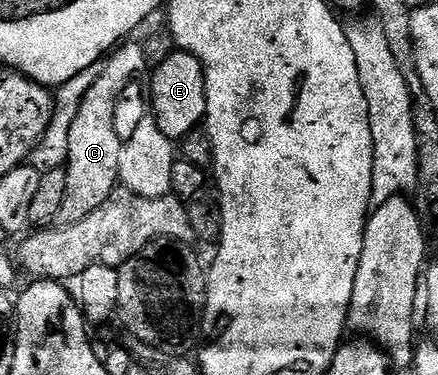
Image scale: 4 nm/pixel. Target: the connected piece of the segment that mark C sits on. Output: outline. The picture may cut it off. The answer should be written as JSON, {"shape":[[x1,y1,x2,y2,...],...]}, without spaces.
{"shape":[[121,44,107,58,108,66,103,66,100,78,93,83,90,91,86,91,82,107,78,109,78,119,74,119,74,127,70,127,66,199,60,212,61,222,71,223,86,219,86,215,90,215,94,207,102,207,102,203,106,203,106,199,118,188,122,133,120,137,116,130,116,104,119,103,120,96,127,91,128,84,148,69,143,44,128,44]]}

